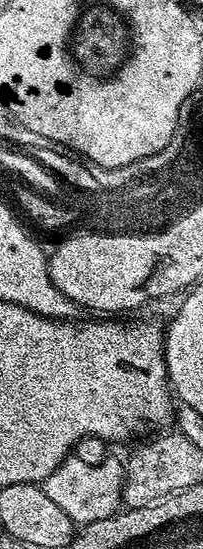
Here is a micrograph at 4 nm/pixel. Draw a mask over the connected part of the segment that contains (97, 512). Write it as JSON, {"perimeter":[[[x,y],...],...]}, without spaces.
{"perimeter":[[[108,457],[99,465],[87,465],[84,461],[68,458],[61,462],[55,471],[44,481],[45,492],[67,517],[71,517],[74,525],[84,525],[111,517],[122,506],[122,487],[125,483],[126,468],[122,460]]]}

